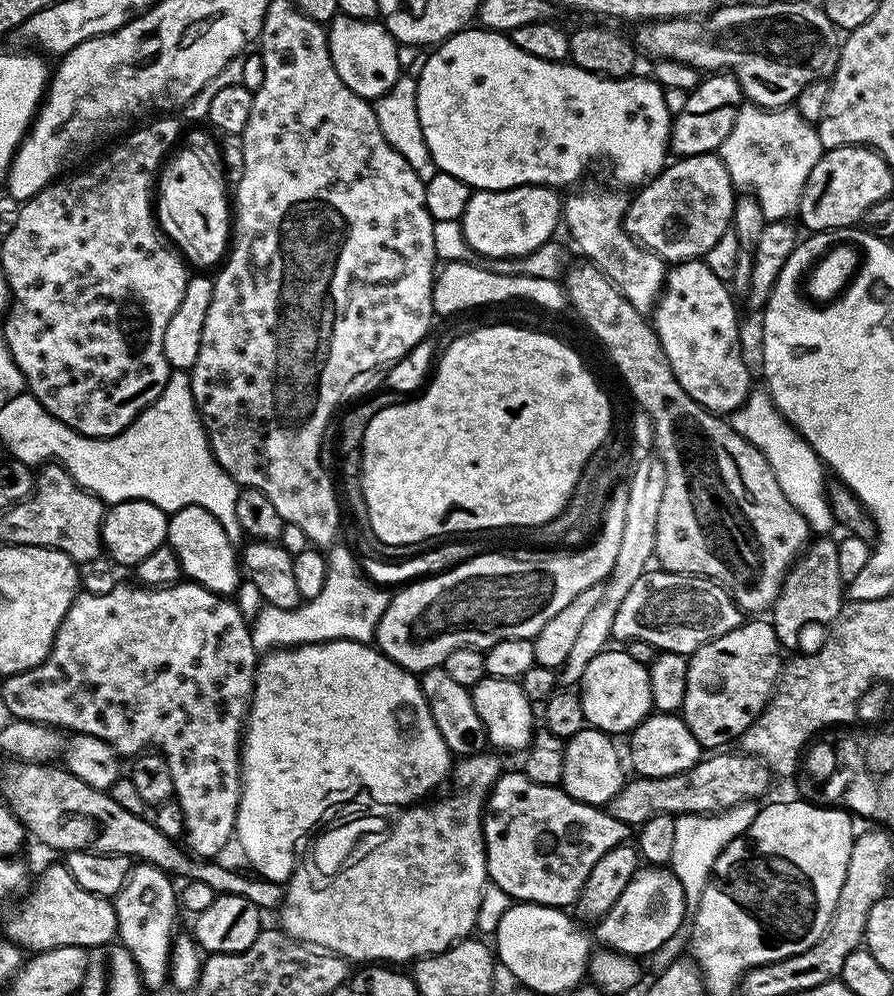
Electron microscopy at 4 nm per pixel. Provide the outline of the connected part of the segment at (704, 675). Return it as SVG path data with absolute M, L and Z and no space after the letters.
M764 618L742 622L730 634L706 642L688 657L686 698L682 715L701 749L720 750L740 736L762 714L782 671L782 649L771 623Z

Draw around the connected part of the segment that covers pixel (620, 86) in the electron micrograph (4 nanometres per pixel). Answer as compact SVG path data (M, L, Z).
M469 26L463 32L455 32L453 36L435 45L429 52L432 53L425 58L424 65L416 76L418 122L422 122L422 134L426 138L426 146L430 146L430 154L434 158L437 169L446 174L454 174L454 178L466 182L473 190L506 191L508 188L524 185L544 185L555 190L563 190L562 188L574 183L583 174L584 167L591 160L605 160L612 167L612 176L617 180L615 181L617 185L643 186L666 167L666 161L670 156L674 112L673 109L668 109L667 98L669 97L665 89L651 78L643 80L640 74L633 74L625 76L622 80L612 80L608 76L599 76L582 70L577 64L571 62L562 64L546 62L542 58L534 58L534 54L526 54L526 50L518 50L518 46L514 46L514 42L505 33L494 32L483 26Z

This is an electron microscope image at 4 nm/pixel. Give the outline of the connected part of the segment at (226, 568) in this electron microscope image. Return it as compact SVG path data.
M188 506L169 515L167 543L178 554L181 573L195 584L220 595L233 595L242 581L235 545L221 523L205 507Z

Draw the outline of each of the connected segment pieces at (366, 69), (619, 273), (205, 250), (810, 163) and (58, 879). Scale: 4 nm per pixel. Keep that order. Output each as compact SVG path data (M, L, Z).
M337 15L336 19L326 28L328 49L334 62L334 70L354 94L363 100L374 102L382 94L398 82L402 75L400 68L400 52L398 42L384 29L383 23L376 20L359 20L349 16Z
M615 187L584 188L563 201L563 227L568 227L576 248L587 263L593 264L619 292L634 310L648 314L656 307L656 299L664 288L666 261L658 254L640 247L624 228L624 215L628 209L629 197L623 196Z
M173 151L158 173L158 195L154 200L154 212L163 235L175 245L179 255L189 265L201 264L204 267L201 269L208 270L211 264L219 265L230 248L230 200L229 197L228 200L224 197L224 188L212 173L215 171L206 162L202 162L199 151L180 151Z
M745 103L718 155L733 185L755 196L762 206L765 221L769 221L787 220L797 215L806 178L810 178L810 170L818 166L825 151L819 131L807 124L795 107L758 108Z
M67 863L50 865L34 884L35 880L27 889L28 897L21 902L20 909L2 928L2 935L11 944L17 944L21 950L35 954L58 946L78 946L89 950L117 939L115 903L109 897L82 890L82 886L74 882L74 874L70 874Z

